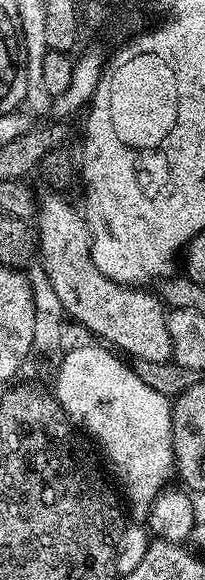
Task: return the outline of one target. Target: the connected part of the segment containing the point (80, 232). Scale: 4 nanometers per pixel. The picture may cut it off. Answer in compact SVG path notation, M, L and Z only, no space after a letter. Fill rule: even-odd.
M61 196L40 197L35 227L39 237L39 260L45 263L44 275L59 296L66 317L73 319L74 316L87 331L98 336L94 336L98 341L120 350L126 357L133 356L134 361L172 360L171 334L165 321L167 308L160 295L153 293L152 296L149 293L152 291L116 284L95 266L89 253L89 226L78 209L76 212Z

